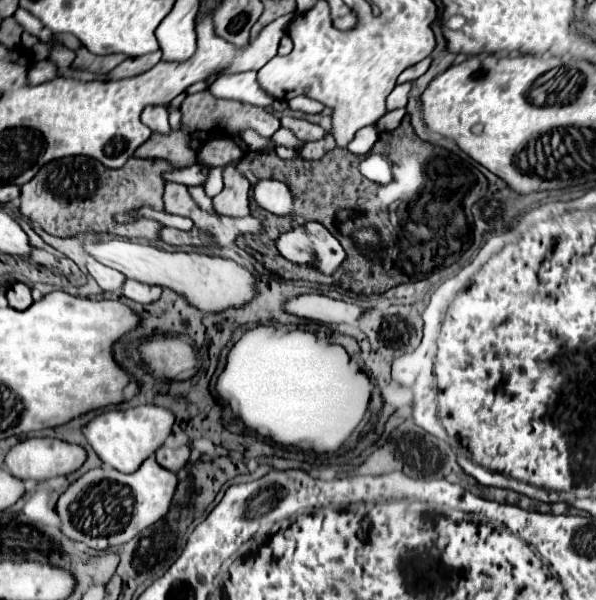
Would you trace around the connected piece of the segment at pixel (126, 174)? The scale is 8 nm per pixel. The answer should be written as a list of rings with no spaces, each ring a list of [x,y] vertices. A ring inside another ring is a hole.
[[[63,157],[41,167],[41,171],[21,187],[19,211],[55,237],[113,233],[125,239],[159,241],[159,231],[163,227],[159,221],[141,217],[139,221],[119,223],[115,219],[119,213],[131,213],[141,207],[163,211],[163,195],[159,195],[159,159],[143,161],[133,157],[125,167],[109,169],[91,157]]]

